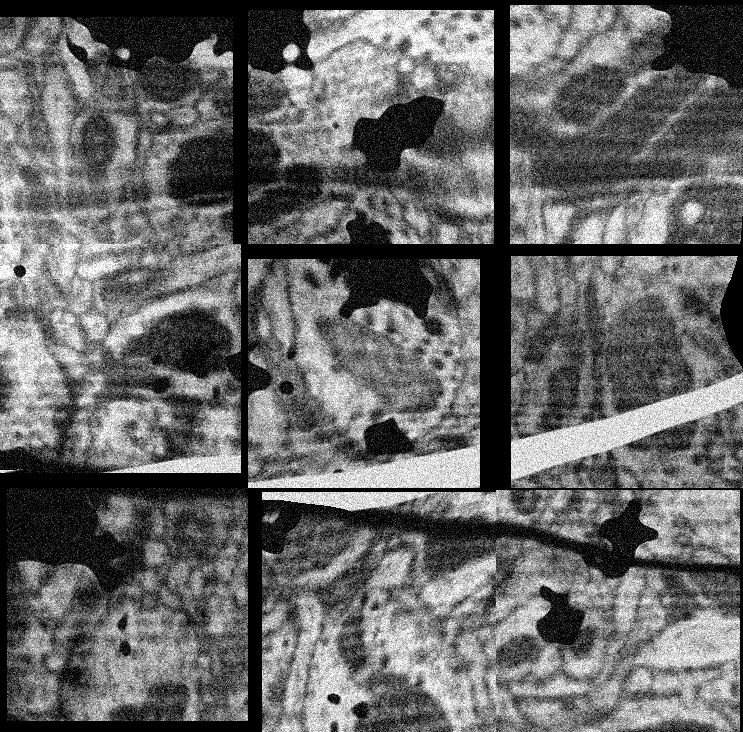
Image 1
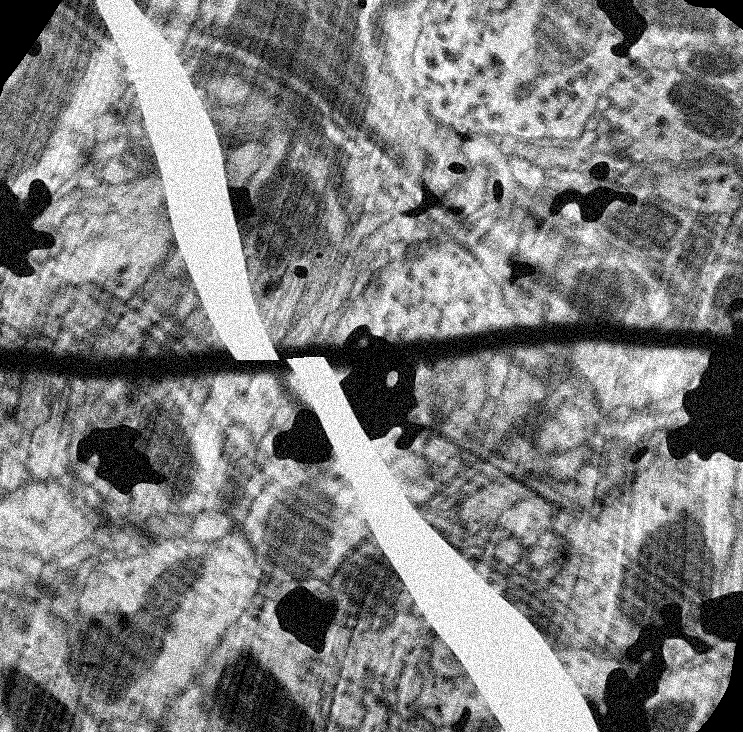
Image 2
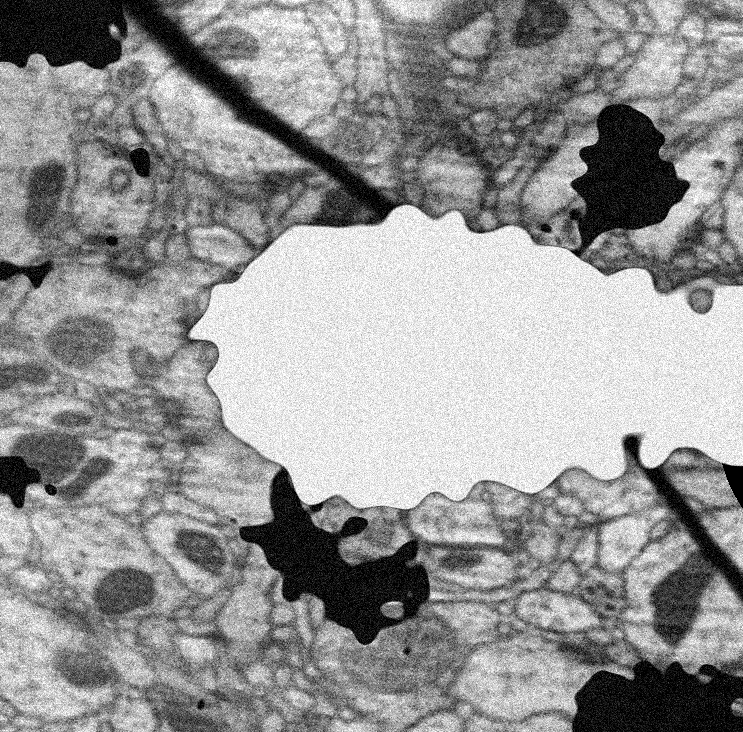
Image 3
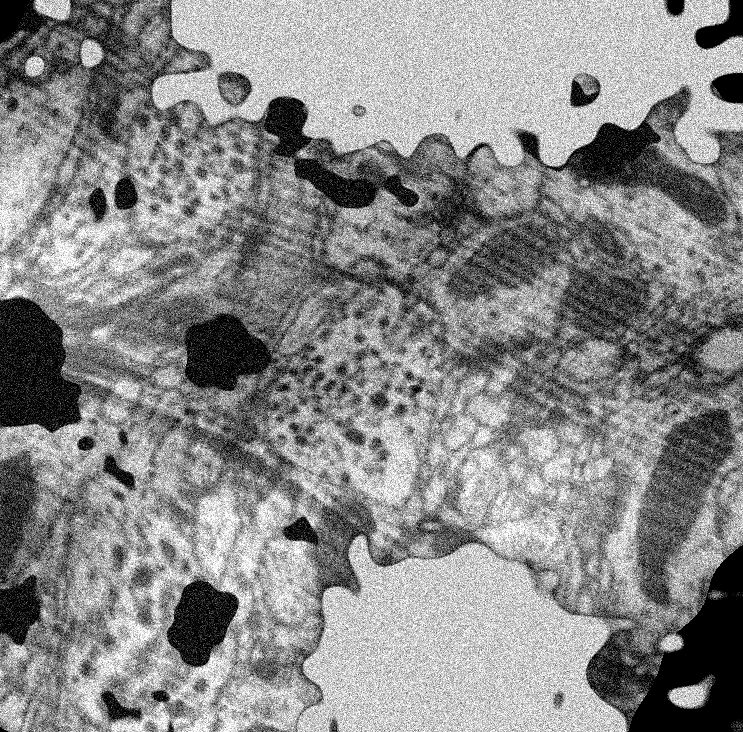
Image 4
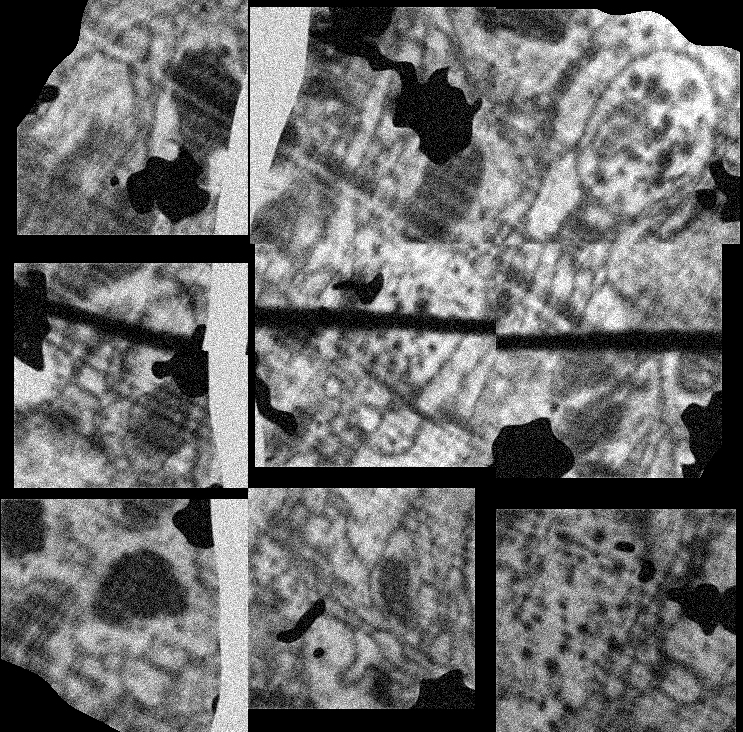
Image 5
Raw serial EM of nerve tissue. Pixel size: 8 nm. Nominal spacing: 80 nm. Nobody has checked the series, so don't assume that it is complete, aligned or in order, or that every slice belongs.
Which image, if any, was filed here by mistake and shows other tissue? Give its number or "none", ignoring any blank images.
3

